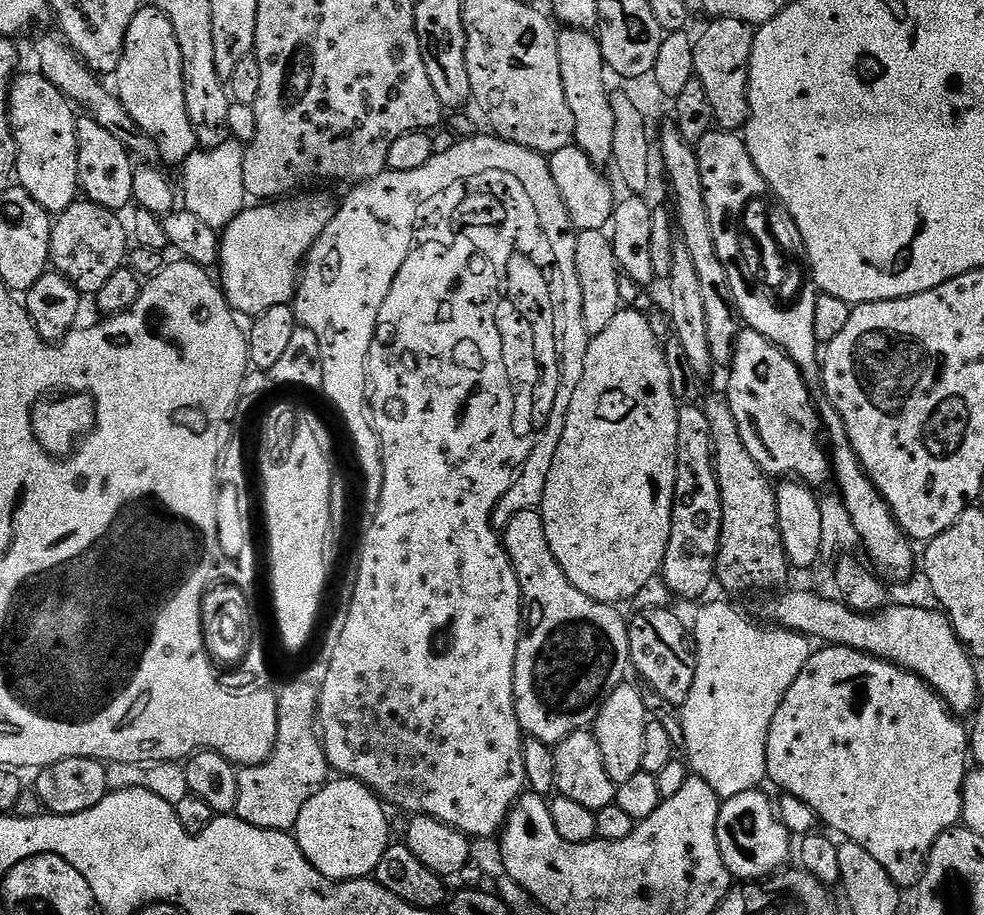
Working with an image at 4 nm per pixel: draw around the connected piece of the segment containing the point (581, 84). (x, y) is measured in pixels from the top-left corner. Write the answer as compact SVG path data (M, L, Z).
M561 27L556 33L558 70L562 70L562 91L574 114L574 143L597 166L612 164L614 154L614 114L610 110L610 88L604 85L606 65L599 39L583 28Z

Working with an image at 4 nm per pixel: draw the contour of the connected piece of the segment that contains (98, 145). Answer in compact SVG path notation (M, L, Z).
M84 114L77 119L76 137L78 138L78 182L83 199L94 202L103 208L119 213L120 208L133 203L134 194L134 156L114 134L102 130L98 122Z

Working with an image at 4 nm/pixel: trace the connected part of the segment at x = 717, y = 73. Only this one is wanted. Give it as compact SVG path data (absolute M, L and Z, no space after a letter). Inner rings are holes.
M716 18L694 40L695 79L706 86L717 129L739 133L748 123L748 67L752 53L753 25L734 18Z

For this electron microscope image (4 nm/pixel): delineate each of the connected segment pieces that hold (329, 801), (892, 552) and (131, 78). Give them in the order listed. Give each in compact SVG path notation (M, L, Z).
M336 778L302 806L294 835L305 858L328 880L363 880L375 873L382 854L390 847L384 811L380 797L365 784Z
M824 402L819 405L818 411L823 427L826 429L826 440L832 448L830 459L832 461L832 471L834 473L834 484L837 484L838 495L844 501L846 510L850 510L850 518L854 518L854 528L860 535L862 548L868 551L867 559L873 565L877 564L889 581L904 580L912 572L912 548L903 530L896 524L896 519L892 516L892 511L888 508L886 501L880 497L874 482L864 473L864 468L860 464L860 459L854 454L850 438L846 434L846 426L842 418L832 408L831 404Z
M141 7L126 30L126 42L122 50L122 62L114 74L114 91L120 97L126 114L152 139L155 151L168 164L183 165L190 154L197 151L194 126L190 126L190 114L186 114L186 90L182 70L182 50L178 50L178 38L170 18L157 8Z

